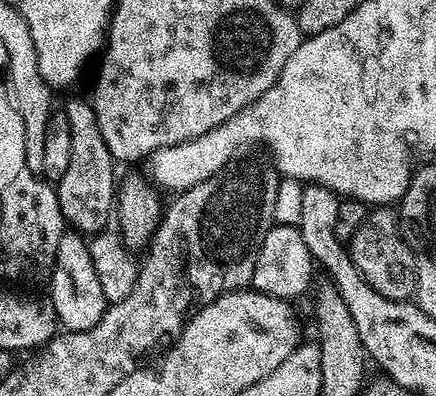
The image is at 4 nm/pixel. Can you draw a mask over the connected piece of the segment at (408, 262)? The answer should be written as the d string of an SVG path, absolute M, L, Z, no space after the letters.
M378 206L367 215L365 222L348 241L350 257L358 273L384 298L410 300L416 292L414 251L406 245L397 215L389 207Z

